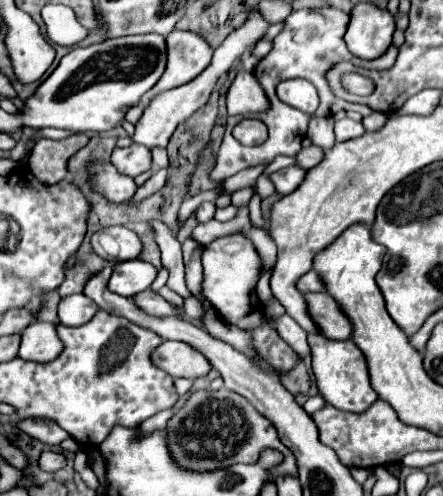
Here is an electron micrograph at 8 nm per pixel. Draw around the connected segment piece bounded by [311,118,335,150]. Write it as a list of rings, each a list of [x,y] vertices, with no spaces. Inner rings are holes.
[[[321,118],[321,136],[311,136],[311,142],[321,144],[321,148],[325,148],[325,150],[329,150],[335,144],[333,118]]]

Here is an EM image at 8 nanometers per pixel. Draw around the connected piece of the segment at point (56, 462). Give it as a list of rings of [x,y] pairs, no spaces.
[[[43,450],[39,456],[39,468],[45,472],[57,472],[65,466],[65,456],[51,452],[51,450]]]

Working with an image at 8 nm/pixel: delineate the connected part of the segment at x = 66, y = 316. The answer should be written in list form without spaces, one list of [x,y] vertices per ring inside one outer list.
[[[85,294],[65,296],[61,298],[57,308],[59,322],[65,326],[81,326],[89,322],[95,312],[97,312],[97,304],[93,304],[93,300],[89,300]]]

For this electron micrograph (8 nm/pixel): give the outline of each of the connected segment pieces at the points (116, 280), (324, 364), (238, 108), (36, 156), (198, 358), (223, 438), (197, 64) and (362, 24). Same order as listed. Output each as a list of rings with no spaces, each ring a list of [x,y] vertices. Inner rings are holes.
[[[133,258],[115,264],[107,288],[119,296],[133,296],[137,292],[147,290],[149,284],[155,280],[155,276],[157,270],[151,264]]]
[[[313,338],[309,346],[313,352],[315,382],[317,382],[319,394],[325,398],[327,404],[337,406],[337,410],[343,410],[343,412],[363,412],[377,400],[377,394],[369,384],[365,356],[351,340]]]
[[[239,70],[231,88],[229,88],[229,92],[227,92],[227,112],[229,112],[229,116],[263,112],[265,106],[269,106],[269,104],[265,100],[263,88],[257,84],[255,76],[247,70]]]
[[[39,140],[33,148],[27,166],[33,174],[47,182],[59,182],[67,176],[67,160],[85,146],[87,142],[55,142],[55,140]]]
[[[163,340],[151,354],[157,368],[165,370],[173,378],[199,378],[211,370],[211,364],[197,350],[189,348],[185,342]]]
[[[219,388],[215,392],[211,390],[197,390],[193,394],[189,394],[189,398],[185,400],[183,406],[179,406],[173,414],[173,418],[169,420],[167,428],[167,444],[169,444],[169,452],[175,460],[175,464],[183,470],[189,470],[189,472],[215,472],[215,470],[221,470],[221,468],[229,468],[233,464],[253,464],[255,462],[255,456],[263,450],[263,448],[273,448],[273,450],[279,450],[283,452],[285,460],[279,468],[275,468],[275,478],[277,476],[291,476],[291,478],[297,478],[297,464],[295,464],[295,456],[293,452],[277,438],[277,430],[275,426],[265,418],[261,416],[243,396],[239,396],[237,392],[231,392],[227,388]]]
[[[173,30],[171,34],[167,34],[167,52],[167,70],[161,76],[161,80],[141,98],[137,106],[129,108],[129,112],[125,114],[125,120],[129,120],[131,124],[135,124],[141,118],[143,108],[147,108],[157,94],[183,86],[197,78],[209,66],[213,54],[213,50],[201,36],[181,30]]]
[[[359,2],[351,10],[351,18],[345,32],[345,42],[349,52],[359,58],[381,56],[395,32],[395,18],[389,10],[379,8],[371,2]]]

